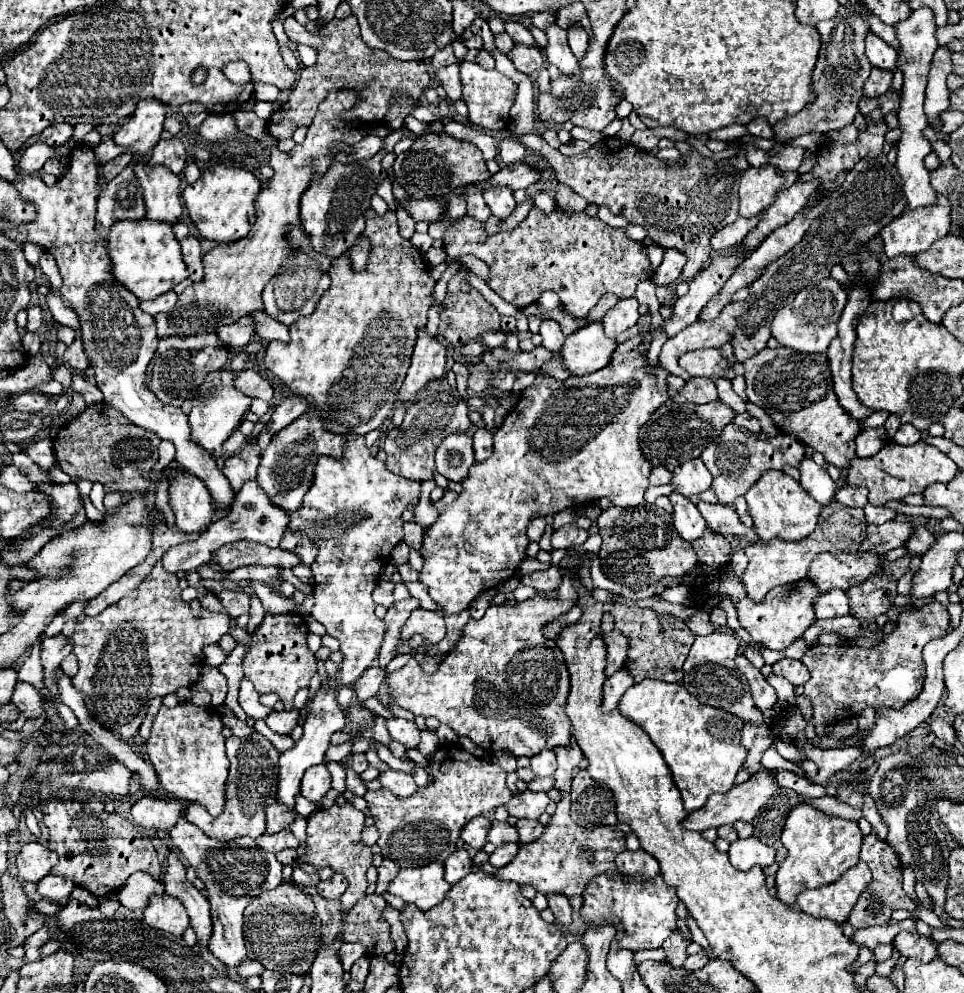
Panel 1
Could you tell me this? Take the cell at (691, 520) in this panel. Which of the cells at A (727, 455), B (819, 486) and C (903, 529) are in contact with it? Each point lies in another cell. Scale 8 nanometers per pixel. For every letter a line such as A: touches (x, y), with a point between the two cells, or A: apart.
A: apart
B: apart
C: apart

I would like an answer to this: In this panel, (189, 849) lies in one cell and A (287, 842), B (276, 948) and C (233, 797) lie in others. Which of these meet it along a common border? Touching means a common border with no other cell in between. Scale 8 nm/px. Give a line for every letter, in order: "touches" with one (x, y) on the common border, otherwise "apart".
A: touches (263, 848)
B: touches (244, 911)
C: touches (214, 837)

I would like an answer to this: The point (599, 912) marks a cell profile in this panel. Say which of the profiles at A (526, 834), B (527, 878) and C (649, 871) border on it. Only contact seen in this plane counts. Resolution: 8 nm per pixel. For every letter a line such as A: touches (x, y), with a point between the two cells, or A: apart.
A: apart
B: touches (593, 878)
C: touches (636, 877)

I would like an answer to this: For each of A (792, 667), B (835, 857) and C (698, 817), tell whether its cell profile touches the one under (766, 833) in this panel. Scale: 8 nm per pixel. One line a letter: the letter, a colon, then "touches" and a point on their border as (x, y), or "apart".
A: apart
B: touches (782, 829)
C: touches (765, 804)

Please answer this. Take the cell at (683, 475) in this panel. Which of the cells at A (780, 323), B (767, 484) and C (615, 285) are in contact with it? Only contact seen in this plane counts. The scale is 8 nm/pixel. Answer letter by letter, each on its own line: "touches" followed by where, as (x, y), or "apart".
A: apart
B: apart
C: apart

